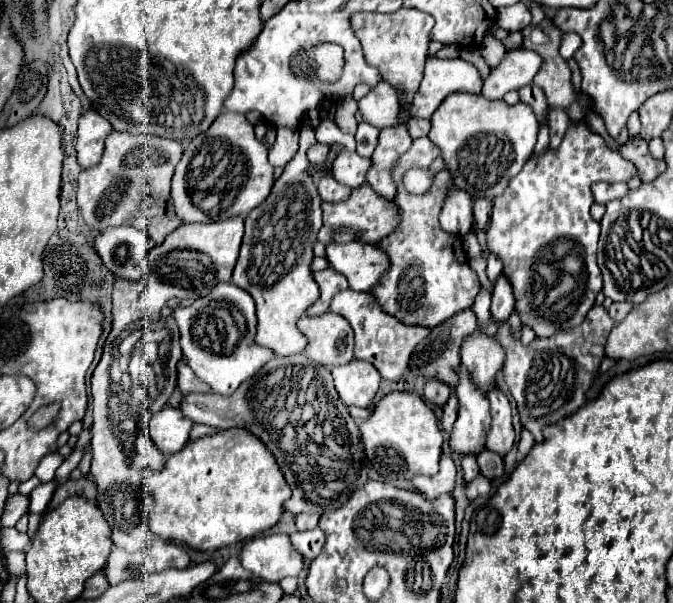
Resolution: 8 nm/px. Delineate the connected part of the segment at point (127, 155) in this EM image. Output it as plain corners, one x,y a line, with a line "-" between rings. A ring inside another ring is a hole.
114,132
106,138
104,156
98,166
82,170
78,176
78,206
84,222
104,232
114,226
134,226
146,232
156,246
160,246
182,220
170,204
170,178
182,158
182,144
176,140
162,140
156,136
130,136
128,132

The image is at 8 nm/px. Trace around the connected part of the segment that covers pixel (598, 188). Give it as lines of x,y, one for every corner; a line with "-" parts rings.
598,182
592,188
594,200
598,204
608,204
610,200
618,200
622,196
628,194
628,186
626,184
606,184
606,182

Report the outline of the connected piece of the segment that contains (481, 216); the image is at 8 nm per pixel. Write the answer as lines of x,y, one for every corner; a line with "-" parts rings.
476,198
474,200
474,224
478,228
486,228
486,224
490,220
492,206
494,206
494,202
490,198

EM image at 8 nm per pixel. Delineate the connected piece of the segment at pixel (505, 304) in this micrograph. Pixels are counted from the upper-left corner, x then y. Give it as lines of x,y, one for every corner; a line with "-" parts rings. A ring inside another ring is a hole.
500,274
500,278
494,284
490,312
492,312
494,322
508,320
508,316
514,312
514,294
512,294
512,286
506,274

